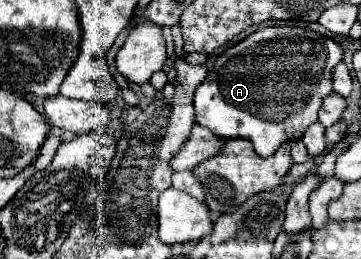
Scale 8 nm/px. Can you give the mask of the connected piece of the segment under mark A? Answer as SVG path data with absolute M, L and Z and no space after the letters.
M301 26L261 28L217 56L213 70L195 92L195 122L221 138L247 138L259 156L269 158L281 144L299 140L307 126L317 122L321 100L333 90L331 76L341 58L341 44L315 30Z

